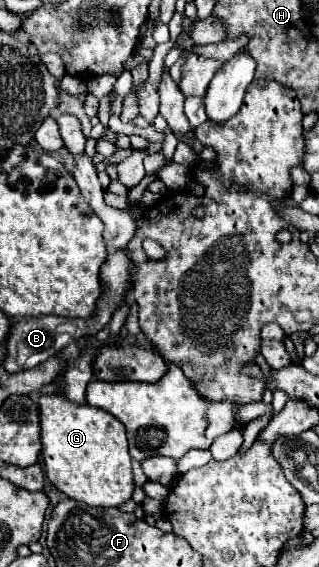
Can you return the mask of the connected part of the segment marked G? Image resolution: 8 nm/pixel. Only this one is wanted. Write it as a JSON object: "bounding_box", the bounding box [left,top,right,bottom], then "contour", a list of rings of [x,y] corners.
{"bounding_box":[39,392,135,508],"contour":[[[53,392],[39,396],[39,412],[45,474],[57,490],[97,508],[117,508],[133,496],[135,484],[125,426],[117,418],[105,414],[105,410],[93,410],[89,404],[77,406],[63,394]]]}

